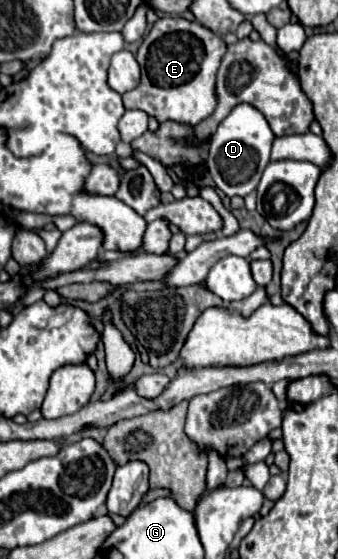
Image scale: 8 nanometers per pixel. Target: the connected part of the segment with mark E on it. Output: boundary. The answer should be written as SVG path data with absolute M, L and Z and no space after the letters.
M159 18L135 54L141 66L141 82L123 94L125 108L139 108L161 122L175 120L197 126L215 110L215 74L223 54L225 42L205 26L199 26L199 22Z

